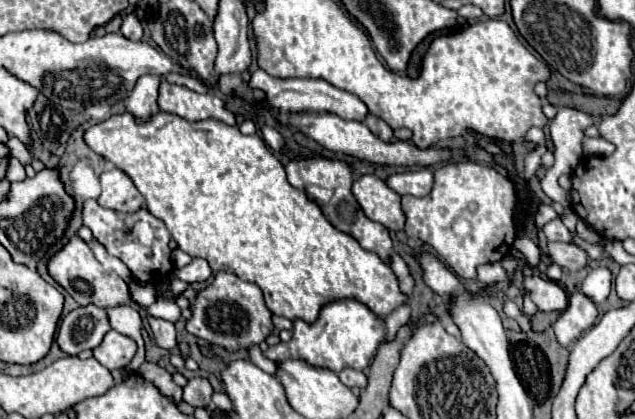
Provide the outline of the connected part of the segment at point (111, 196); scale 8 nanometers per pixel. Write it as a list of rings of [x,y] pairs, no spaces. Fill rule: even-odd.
[[[120,169],[104,171],[100,175],[100,185],[102,185],[102,193],[98,197],[98,203],[102,207],[120,213],[136,213],[138,209],[144,207],[142,193],[134,187],[132,179],[124,171]]]

